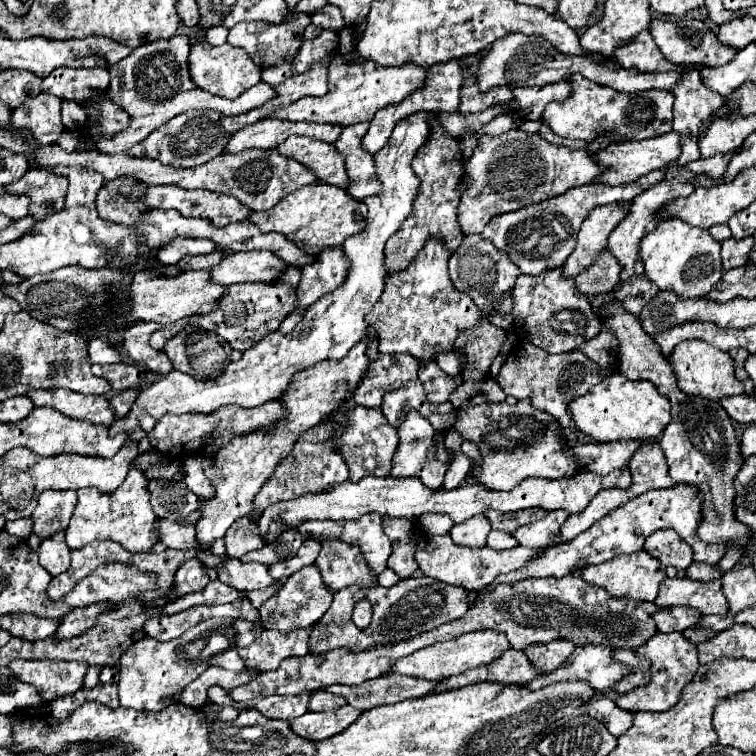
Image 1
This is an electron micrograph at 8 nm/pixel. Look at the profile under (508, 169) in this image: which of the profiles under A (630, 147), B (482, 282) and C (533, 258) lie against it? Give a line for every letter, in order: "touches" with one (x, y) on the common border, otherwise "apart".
A: touches (599, 165)
B: touches (472, 234)
C: touches (545, 199)

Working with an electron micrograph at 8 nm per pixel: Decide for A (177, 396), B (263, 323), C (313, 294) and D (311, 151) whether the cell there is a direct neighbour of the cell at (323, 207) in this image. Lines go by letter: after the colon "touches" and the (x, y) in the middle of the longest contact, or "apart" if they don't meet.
A: touches (364, 224)
B: apart
C: touches (327, 248)
D: touches (333, 185)

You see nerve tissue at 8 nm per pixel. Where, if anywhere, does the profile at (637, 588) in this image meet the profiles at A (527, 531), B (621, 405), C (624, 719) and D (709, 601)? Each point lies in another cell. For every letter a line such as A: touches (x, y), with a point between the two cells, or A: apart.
A: apart
B: apart
C: apart
D: touches (658, 589)

